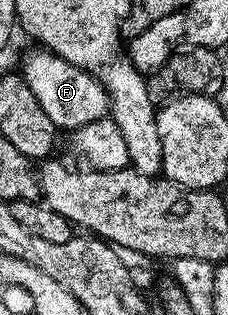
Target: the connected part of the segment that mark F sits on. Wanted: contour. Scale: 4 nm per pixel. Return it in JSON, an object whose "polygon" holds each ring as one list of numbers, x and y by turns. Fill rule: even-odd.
{"polygon":[[44,47,36,51,38,53,33,53,26,59,25,66,20,66,19,72,27,87,31,87,34,92,35,99,39,99,39,107,43,107,47,119,51,119,51,123,55,123,58,130,72,131,87,123,95,123,109,113,107,91,93,78,92,73,67,63,67,59,49,52]]}

